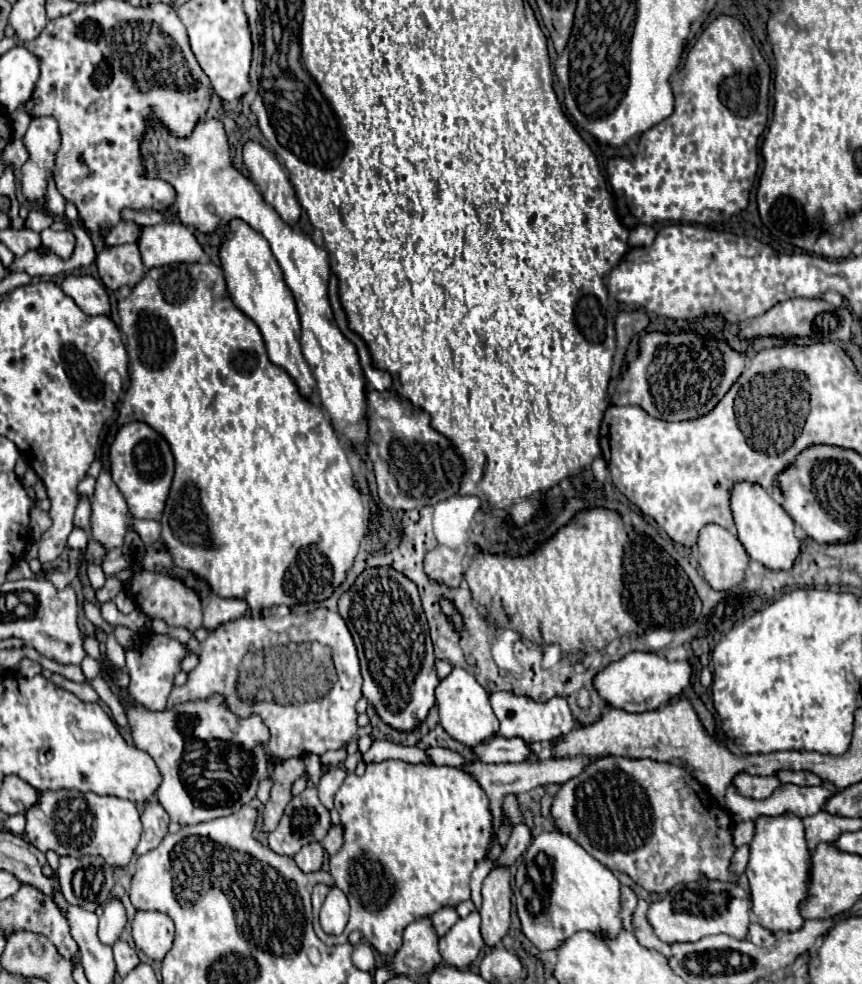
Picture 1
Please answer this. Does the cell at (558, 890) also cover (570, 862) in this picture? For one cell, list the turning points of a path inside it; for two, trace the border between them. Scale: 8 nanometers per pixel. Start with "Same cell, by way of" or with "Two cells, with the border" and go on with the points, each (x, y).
Same cell, by way of (561, 878)

